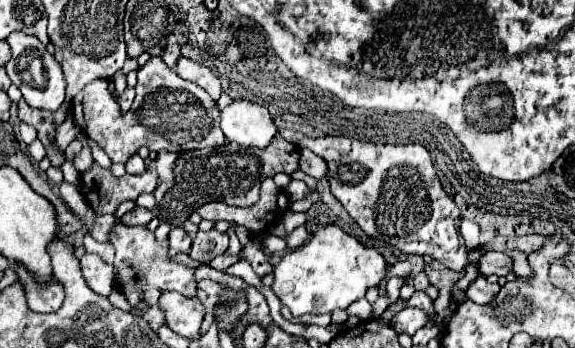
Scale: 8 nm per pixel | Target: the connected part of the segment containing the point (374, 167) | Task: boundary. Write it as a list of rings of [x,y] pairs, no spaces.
[[[298,131],[282,135],[298,149],[310,149],[328,163],[332,195],[364,233],[388,241],[402,253],[430,255],[453,271],[466,271],[468,251],[457,229],[460,211],[442,189],[426,147],[376,145],[348,137],[310,139]]]

